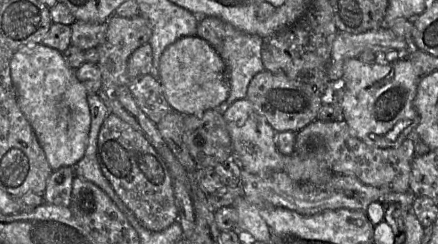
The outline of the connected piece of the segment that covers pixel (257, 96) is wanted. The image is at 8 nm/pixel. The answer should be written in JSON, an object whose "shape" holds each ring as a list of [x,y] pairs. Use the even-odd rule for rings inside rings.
{"shape":[[[267,70],[257,73],[251,79],[246,99],[253,104],[276,133],[287,131],[297,133],[317,119],[322,106],[321,95],[314,93],[309,87]]]}

